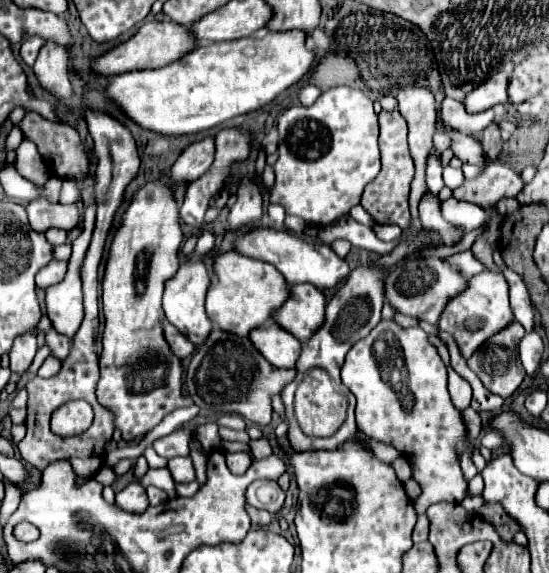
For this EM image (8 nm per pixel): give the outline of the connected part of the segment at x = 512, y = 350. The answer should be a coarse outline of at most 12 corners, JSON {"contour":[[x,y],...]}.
{"contour":[[519,322],[491,336],[469,368],[483,386],[509,398],[523,382]]}

